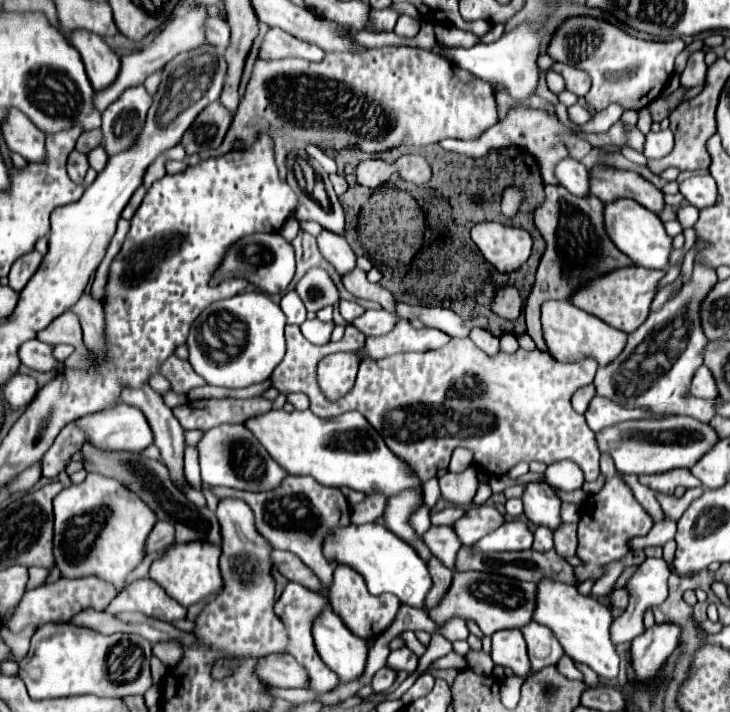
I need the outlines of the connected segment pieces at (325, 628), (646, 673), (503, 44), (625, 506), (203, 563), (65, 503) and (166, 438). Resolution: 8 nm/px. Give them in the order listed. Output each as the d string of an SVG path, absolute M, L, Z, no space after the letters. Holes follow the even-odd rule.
M331 608L317 616L313 638L321 660L339 676L341 682L351 682L363 674L369 650L367 642L349 632Z
M653 624L631 642L633 668L639 680L647 680L659 672L659 666L677 648L681 628L677 624Z
M519 26L509 34L503 34L497 42L487 46L473 46L473 48L449 48L439 44L439 54L447 58L449 62L473 72L477 78L489 82L489 84L501 84L509 96L513 96L517 102L523 102L527 96L533 94L539 78L537 68L537 56L539 56L539 34L533 26Z
M607 454L601 456L601 474L607 478L605 486L597 492L597 494L591 494L583 506L581 506L581 518L579 518L579 546L577 546L577 558L581 560L581 566L575 566L573 572L575 572L575 580L581 584L585 580L599 580L603 574L605 574L605 566L609 562L615 562L615 560L623 560L625 554L629 552L629 542L637 536L647 536L647 532L653 528L653 518L643 510L643 506L635 500L631 488L621 480L619 472L615 470L611 458L607 458Z
M173 542L161 558L153 560L149 568L149 578L155 580L173 600L177 600L181 606L187 608L205 596L217 594L221 586L219 556L221 556L221 548L211 546L207 542L187 542L187 544Z
M87 474L87 478L81 484L71 484L69 488L63 488L53 500L54 537L53 555L57 568L63 572L63 578L85 578L85 576L97 576L101 580L107 580L115 584L117 588L125 586L127 574L143 560L143 548L147 534L157 522L157 516L149 510L149 506L131 490L127 490L123 484L103 478L101 474ZM101 508L107 508L109 516L99 530L97 538L93 540L87 554L79 554L79 540L85 538L89 522L89 514L93 510L99 514Z
M141 386L139 390L123 390L123 402L129 404L129 406L135 406L139 408L151 430L153 430L153 436L155 436L155 446L161 450L161 458L163 458L163 464L169 468L169 474L171 474L171 480L175 482L175 486L179 490L185 490L185 488L191 488L191 484L187 482L185 478L185 472L183 472L183 450L185 450L185 430L181 428L181 424L177 422L177 418L173 416L171 408L165 406L161 394L157 394L155 390L151 390L151 386Z

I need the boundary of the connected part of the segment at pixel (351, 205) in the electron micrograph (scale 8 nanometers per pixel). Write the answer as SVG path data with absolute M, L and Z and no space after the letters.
M355 182L355 184L351 184L349 190L339 198L339 200L343 202L343 210L345 210L345 218L347 218L347 234L345 234L345 238L347 238L347 242L353 246L353 250L355 250L357 254L363 252L363 246L359 244L357 232L355 232L357 214L359 214L359 210L361 210L363 202L369 198L369 194L371 194L369 188L363 188L363 186L359 186L359 184Z

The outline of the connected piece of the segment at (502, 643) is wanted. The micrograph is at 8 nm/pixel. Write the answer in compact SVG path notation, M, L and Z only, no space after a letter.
M499 630L491 636L493 650L491 658L499 666L507 666L519 678L531 676L531 662L527 656L527 646L519 630Z

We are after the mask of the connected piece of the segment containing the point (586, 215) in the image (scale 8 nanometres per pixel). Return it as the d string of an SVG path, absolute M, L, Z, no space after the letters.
M545 186L545 200L537 208L537 230L547 242L545 254L537 268L533 288L525 304L527 334L535 340L539 350L547 350L541 336L539 306L545 300L567 300L581 282L607 274L609 270L629 266L631 260L615 248L603 230L603 202L589 194L587 198L575 198L563 186Z

